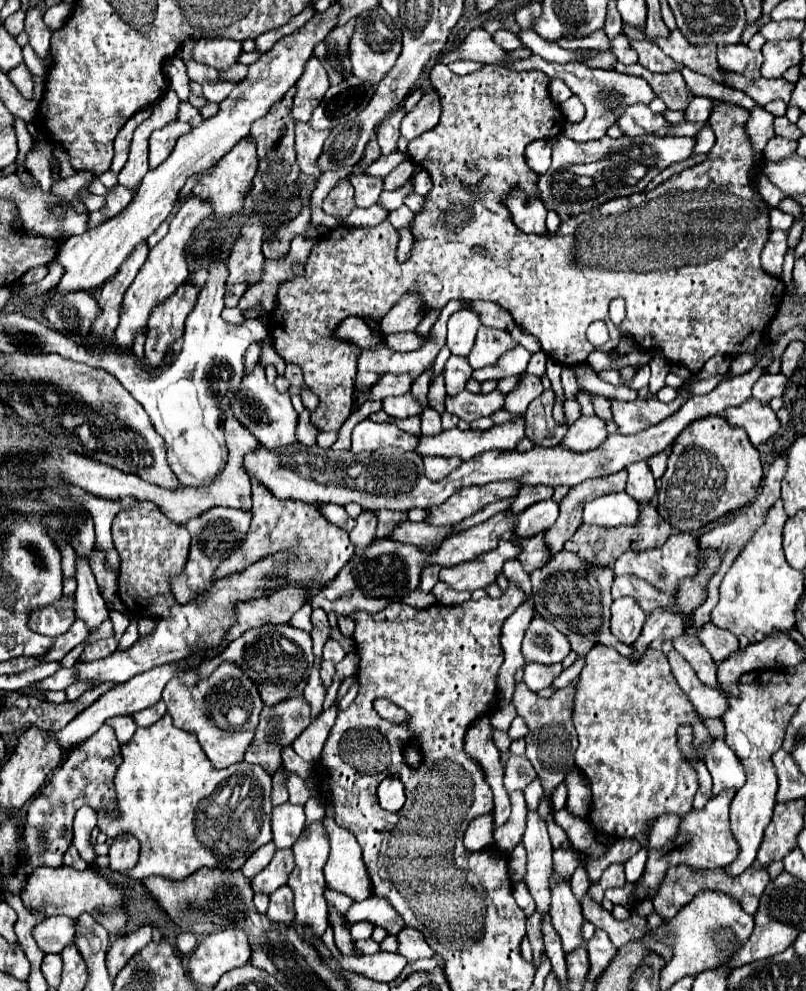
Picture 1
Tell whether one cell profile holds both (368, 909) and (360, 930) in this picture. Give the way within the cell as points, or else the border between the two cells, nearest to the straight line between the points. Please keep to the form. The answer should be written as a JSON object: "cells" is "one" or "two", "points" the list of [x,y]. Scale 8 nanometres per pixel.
{"cells":"two","points":[[351,924],[360,921],[368,921],[372,922],[375,926]]}

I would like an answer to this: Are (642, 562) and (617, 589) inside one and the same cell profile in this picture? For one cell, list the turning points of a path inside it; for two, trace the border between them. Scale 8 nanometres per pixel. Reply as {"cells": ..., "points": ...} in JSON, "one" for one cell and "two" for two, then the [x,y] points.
{"cells":"two","points":[[615,576],[633,575],[640,579],[645,579],[648,583],[655,585],[660,591],[673,596]]}

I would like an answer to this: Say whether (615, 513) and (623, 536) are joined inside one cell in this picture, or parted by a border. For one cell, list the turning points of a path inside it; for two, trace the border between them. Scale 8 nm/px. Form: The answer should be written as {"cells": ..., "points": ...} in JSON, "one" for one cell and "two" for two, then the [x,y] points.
{"cells":"two","points":[[583,523],[607,526],[607,528],[622,525],[636,526],[639,524],[639,520],[641,520],[642,505]]}

